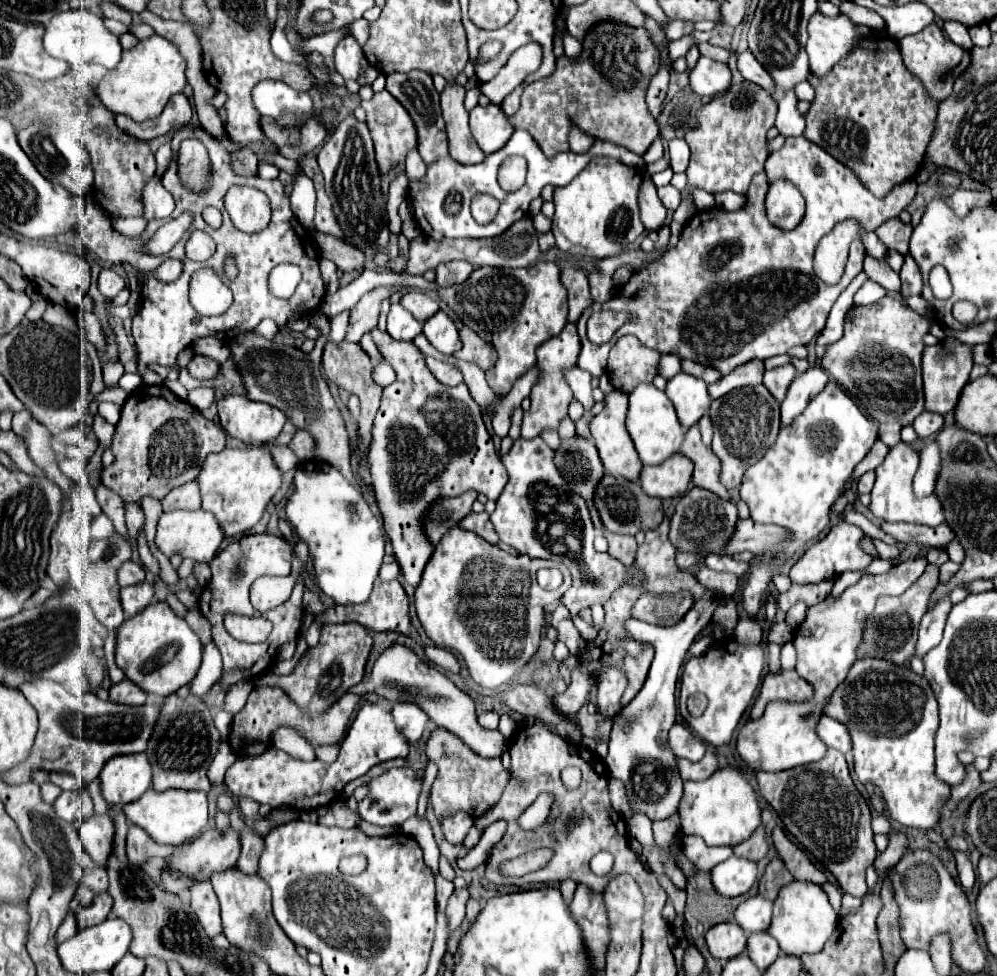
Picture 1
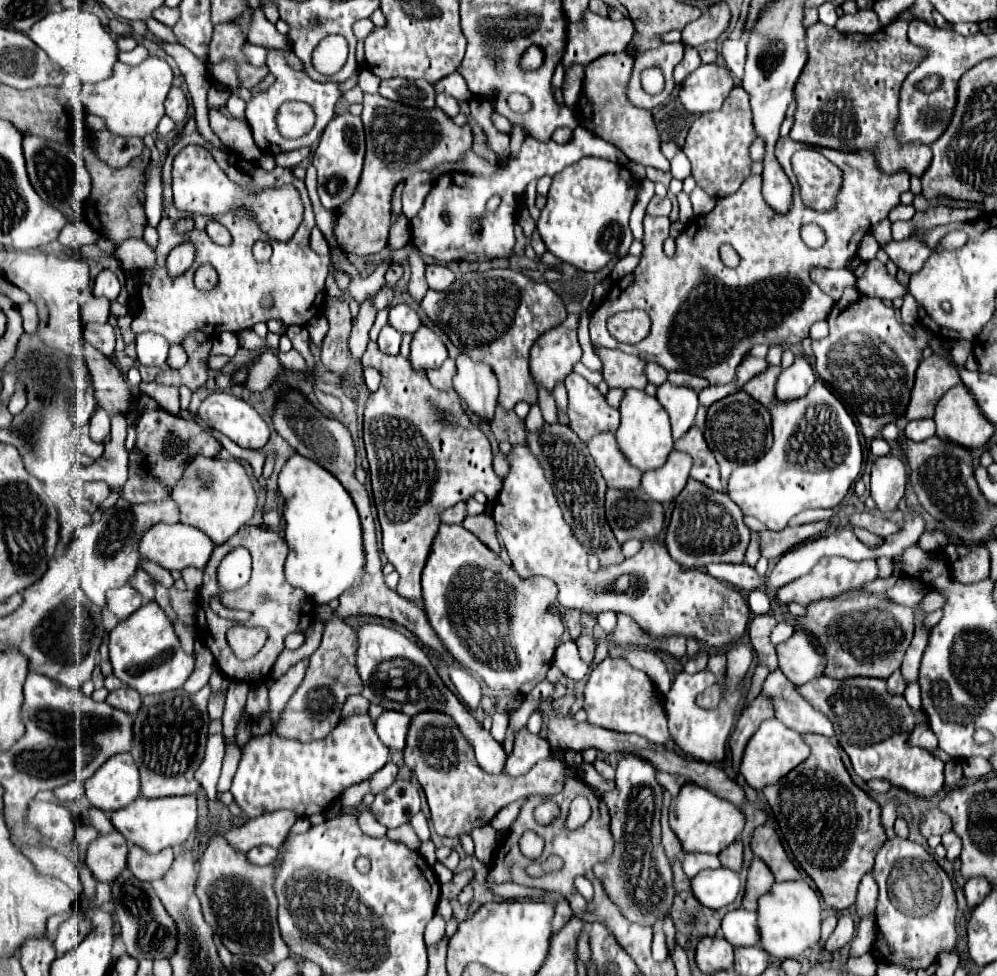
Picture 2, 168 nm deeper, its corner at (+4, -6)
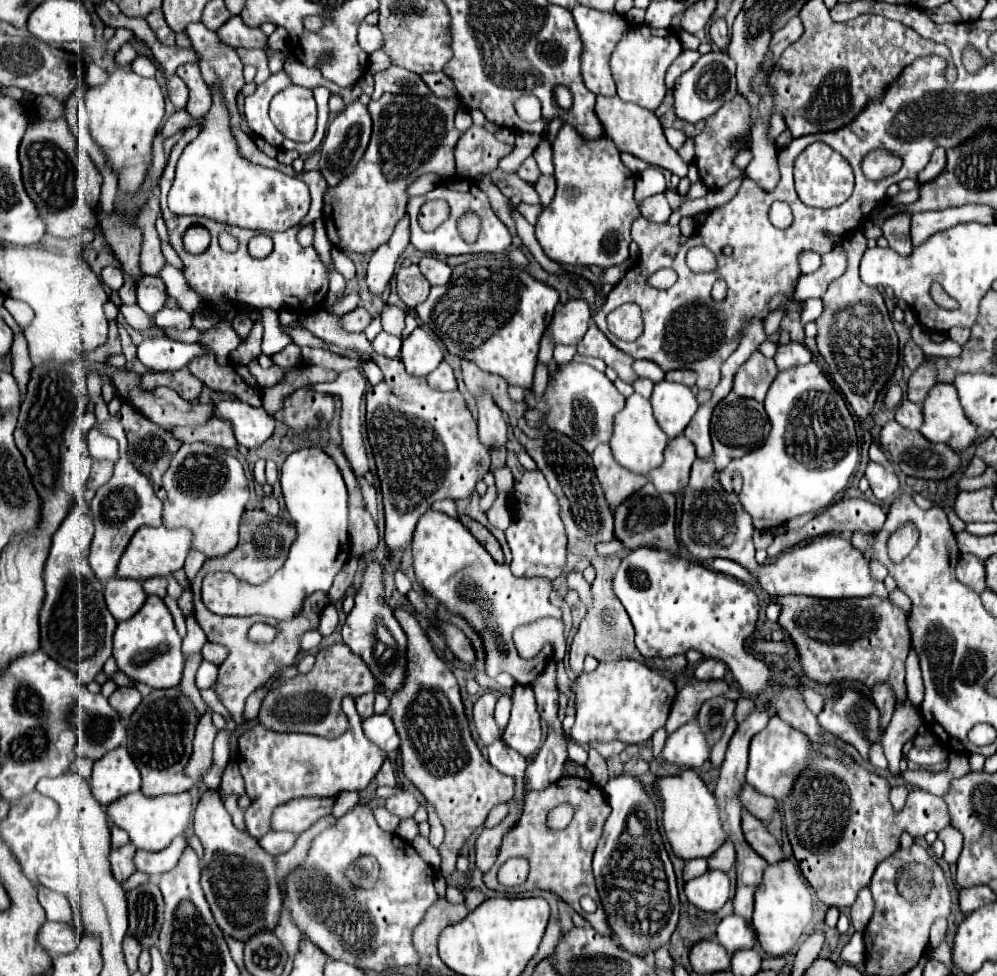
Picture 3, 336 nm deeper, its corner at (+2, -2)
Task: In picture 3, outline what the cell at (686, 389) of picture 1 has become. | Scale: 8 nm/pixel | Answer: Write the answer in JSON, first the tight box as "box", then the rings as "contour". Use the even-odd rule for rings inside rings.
{"box":[652,380,698,438],"contour":[[[662,380],[654,386],[652,392],[652,408],[660,428],[668,438],[676,438],[684,432],[688,422],[698,410],[698,402],[690,388]]]}

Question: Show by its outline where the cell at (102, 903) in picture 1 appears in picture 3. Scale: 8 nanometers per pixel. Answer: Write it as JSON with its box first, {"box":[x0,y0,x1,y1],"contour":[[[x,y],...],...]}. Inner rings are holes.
{"box":[38,922,76,954],"contour":[[[46,922],[38,936],[40,944],[52,954],[66,954],[76,950],[76,928],[74,924],[60,924],[60,922]]]}

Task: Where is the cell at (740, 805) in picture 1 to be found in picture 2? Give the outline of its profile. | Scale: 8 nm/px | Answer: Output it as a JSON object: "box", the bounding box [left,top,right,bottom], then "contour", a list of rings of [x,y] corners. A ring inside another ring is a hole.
{"box":[670,782,744,854],"contour":[[[686,782],[680,788],[678,796],[674,796],[670,802],[670,826],[678,836],[684,852],[720,854],[728,844],[738,838],[740,830],[744,828],[744,816],[740,808],[714,796],[710,790]]]}

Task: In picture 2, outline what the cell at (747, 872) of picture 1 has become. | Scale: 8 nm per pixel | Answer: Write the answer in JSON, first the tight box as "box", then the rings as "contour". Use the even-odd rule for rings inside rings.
{"box":[690,868,740,910],"contour":[[[728,868],[702,870],[690,880],[690,884],[696,900],[712,910],[732,904],[740,892],[740,878]]]}

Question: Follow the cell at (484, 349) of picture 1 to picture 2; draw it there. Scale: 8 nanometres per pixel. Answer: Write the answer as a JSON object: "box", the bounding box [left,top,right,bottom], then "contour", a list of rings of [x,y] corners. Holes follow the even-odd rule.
{"box":[454,354,498,422],"contour":[[[466,354],[458,356],[456,368],[458,368],[458,372],[454,376],[454,390],[458,392],[458,396],[466,402],[470,412],[480,416],[484,422],[492,422],[494,410],[496,410],[496,404],[498,404],[498,382],[496,382],[492,368],[488,368],[486,364],[472,362]]]}

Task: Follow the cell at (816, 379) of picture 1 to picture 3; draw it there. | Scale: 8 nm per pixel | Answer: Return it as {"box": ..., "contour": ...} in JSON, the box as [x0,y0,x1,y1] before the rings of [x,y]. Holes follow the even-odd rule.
{"box":[774,342,812,372],"contour":[[[788,342],[786,346],[778,346],[774,360],[776,360],[778,372],[782,372],[782,370],[790,370],[800,364],[808,364],[812,360],[812,354],[804,348],[804,344]]]}

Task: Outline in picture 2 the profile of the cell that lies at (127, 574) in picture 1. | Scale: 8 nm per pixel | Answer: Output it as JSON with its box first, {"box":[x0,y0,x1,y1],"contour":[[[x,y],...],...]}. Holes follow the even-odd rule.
{"box":[130,568,154,602],"contour":[[[138,568],[136,576],[130,580],[130,584],[142,594],[142,598],[144,598],[146,602],[154,600],[154,580],[152,580],[152,576],[150,576],[148,572],[144,572],[142,568]]]}

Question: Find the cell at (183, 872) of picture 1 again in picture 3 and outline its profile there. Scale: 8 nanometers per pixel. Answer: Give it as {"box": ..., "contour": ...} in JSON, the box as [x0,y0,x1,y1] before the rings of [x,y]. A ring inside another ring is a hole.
{"box":[270,798,334,834],"contour":[[[298,798],[278,806],[270,818],[270,830],[302,834],[312,822],[330,814],[334,798]]]}

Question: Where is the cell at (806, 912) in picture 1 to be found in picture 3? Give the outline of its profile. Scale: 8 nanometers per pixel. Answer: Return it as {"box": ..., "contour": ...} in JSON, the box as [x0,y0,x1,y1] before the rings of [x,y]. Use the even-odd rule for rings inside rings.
{"box":[752,860,814,956],"contour":[[[786,860],[778,866],[768,866],[764,870],[764,878],[758,886],[754,902],[754,918],[752,926],[756,930],[756,938],[764,952],[772,956],[784,956],[792,952],[802,934],[806,934],[814,924],[812,910],[812,892],[800,870],[794,862]]]}

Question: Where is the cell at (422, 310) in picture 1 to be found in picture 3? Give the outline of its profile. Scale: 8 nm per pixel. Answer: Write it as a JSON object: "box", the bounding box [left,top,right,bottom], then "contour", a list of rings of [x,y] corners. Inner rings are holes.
{"box":[380,304,406,336],"contour":[[[386,304],[384,310],[382,310],[382,314],[380,314],[380,318],[382,318],[382,326],[384,326],[386,332],[396,334],[396,336],[402,334],[402,330],[404,330],[404,326],[406,326],[406,324],[404,324],[404,320],[406,320],[406,310],[402,310],[402,308],[398,308],[398,306]]]}

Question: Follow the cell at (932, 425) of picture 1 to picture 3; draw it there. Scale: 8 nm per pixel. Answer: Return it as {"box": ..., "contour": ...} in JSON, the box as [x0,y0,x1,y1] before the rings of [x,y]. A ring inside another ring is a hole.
{"box":[896,400,924,430],"contour":[[[902,400],[902,404],[896,408],[896,420],[908,430],[920,430],[924,420],[922,406],[912,404],[910,400]]]}

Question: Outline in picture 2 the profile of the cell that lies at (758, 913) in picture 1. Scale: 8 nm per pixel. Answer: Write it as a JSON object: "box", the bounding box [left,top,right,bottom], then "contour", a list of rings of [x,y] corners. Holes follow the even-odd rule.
{"box":[722,908,758,946],"contour":[[[744,908],[732,910],[722,918],[722,936],[732,946],[754,946],[758,944],[758,924],[756,912],[748,912]]]}

